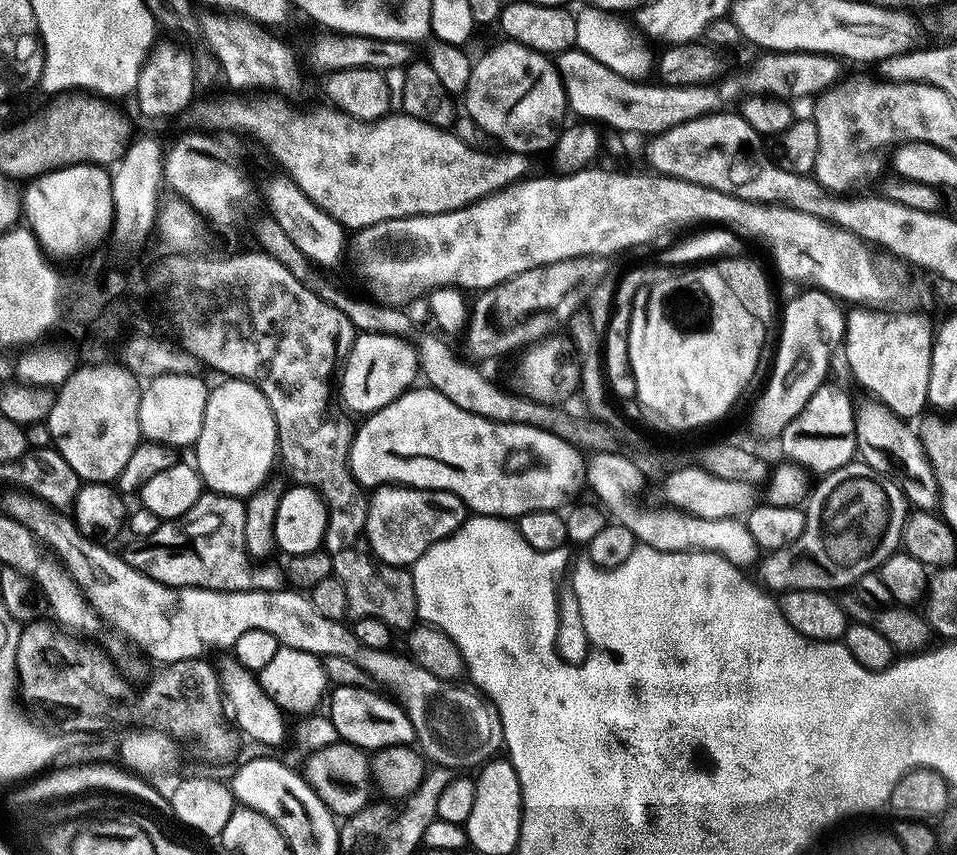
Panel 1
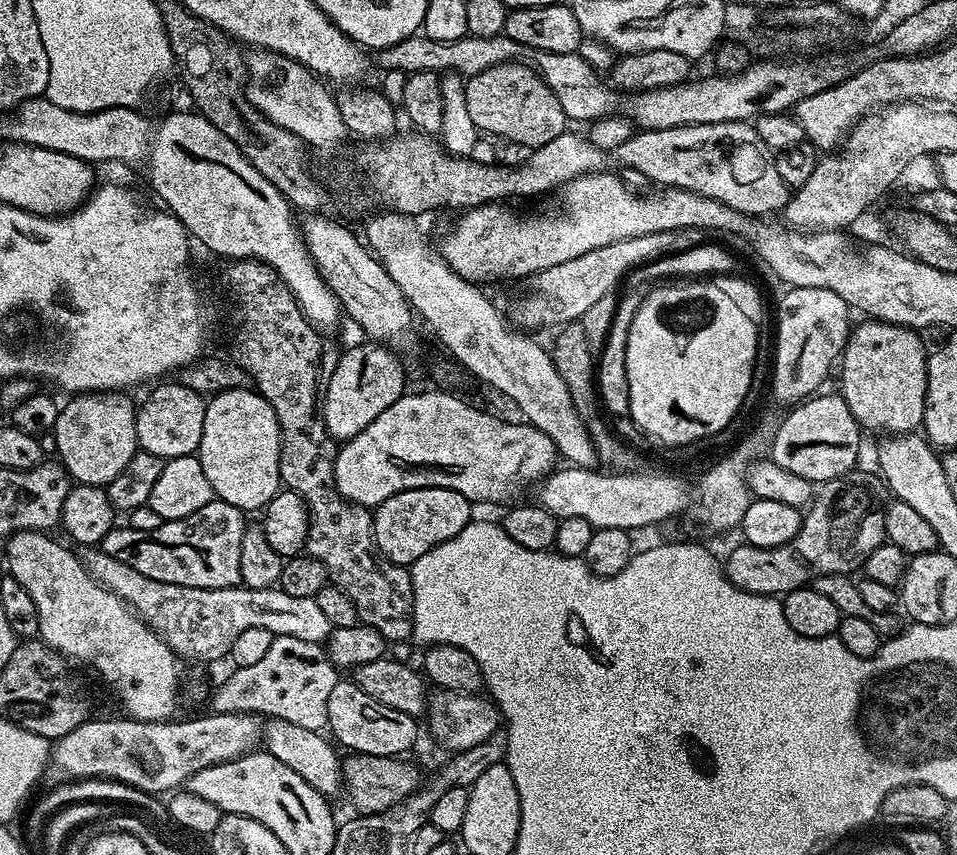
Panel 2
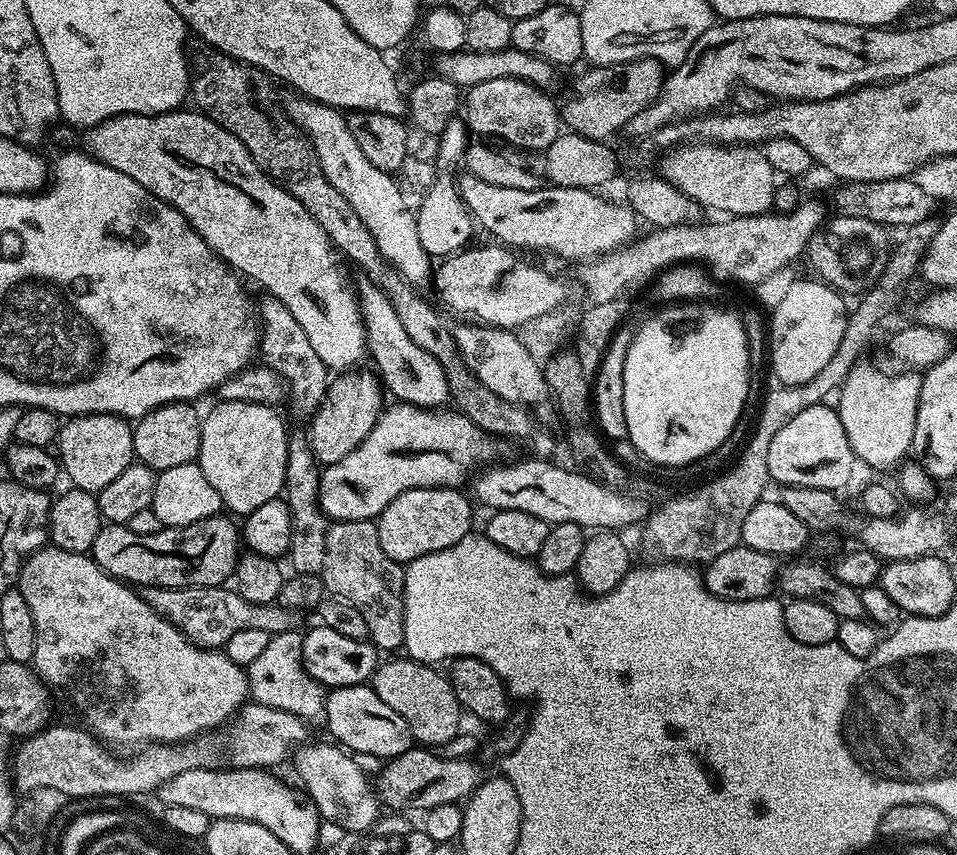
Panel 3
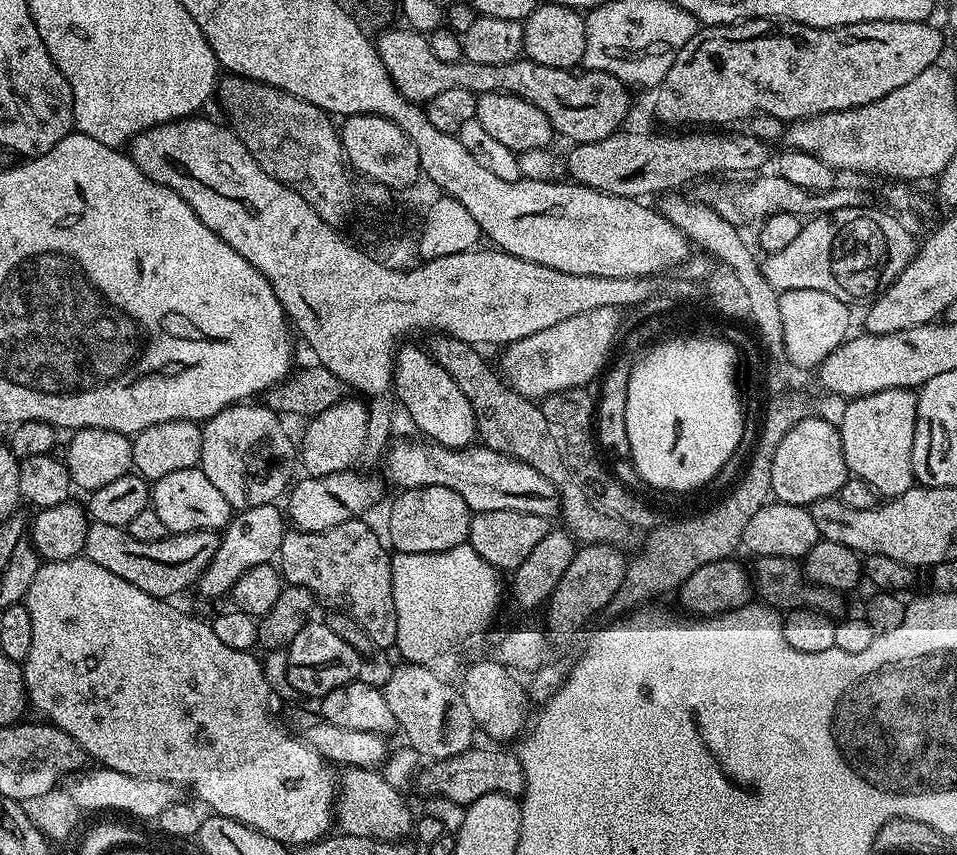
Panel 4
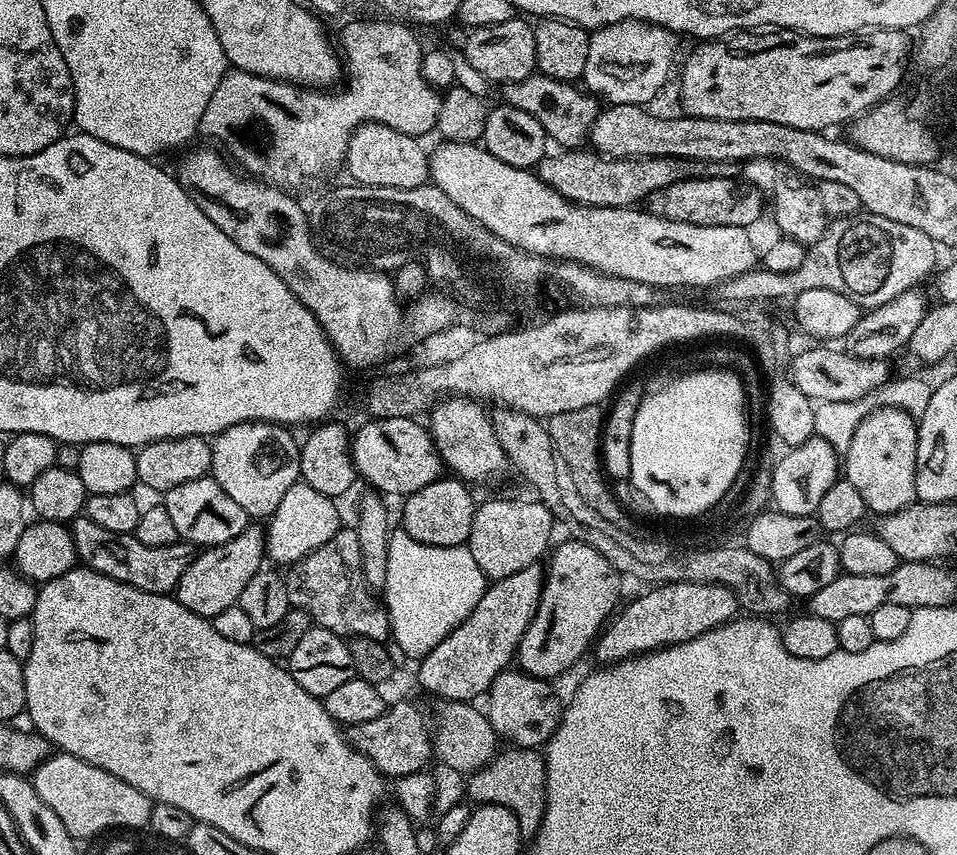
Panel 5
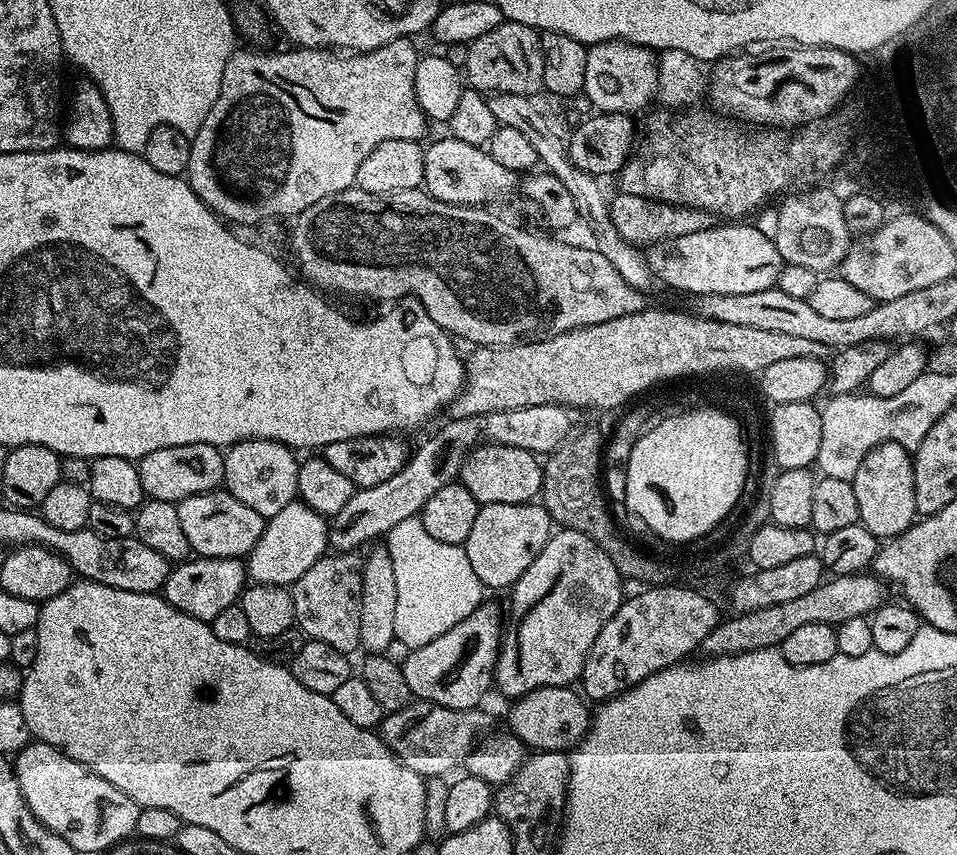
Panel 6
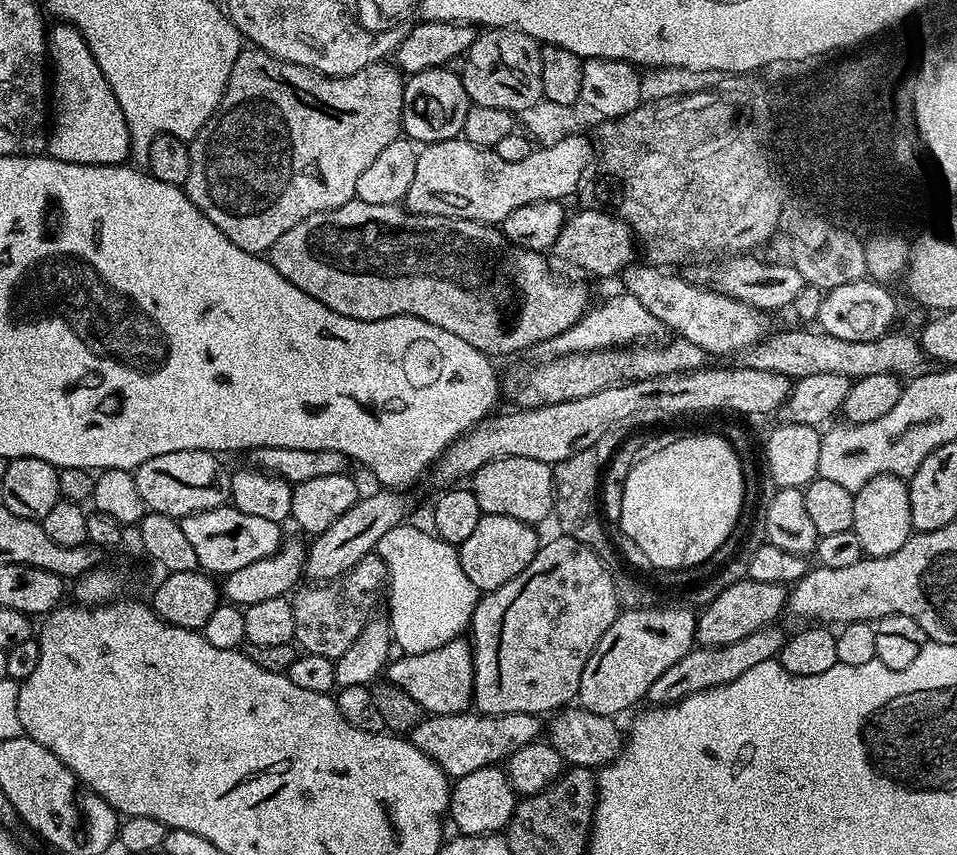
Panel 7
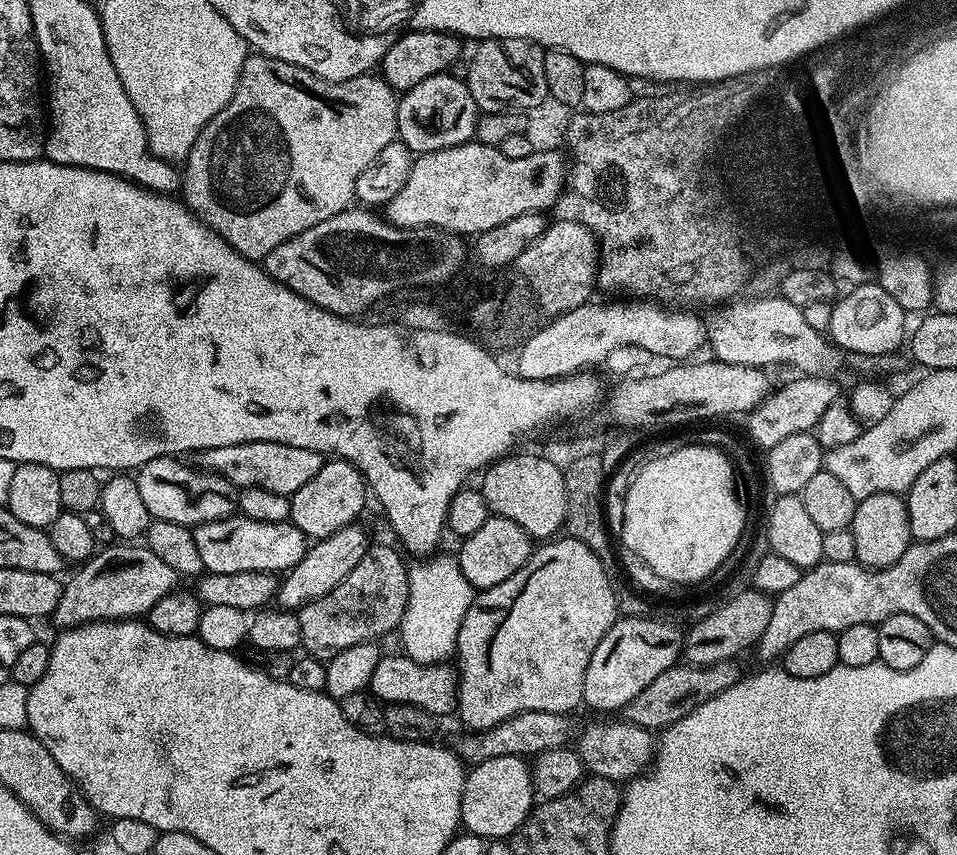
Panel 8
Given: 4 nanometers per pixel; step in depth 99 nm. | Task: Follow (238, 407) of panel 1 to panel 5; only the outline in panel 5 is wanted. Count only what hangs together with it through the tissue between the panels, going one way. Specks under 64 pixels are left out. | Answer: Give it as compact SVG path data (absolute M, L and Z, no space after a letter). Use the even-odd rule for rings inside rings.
M251 420L242 422L238 426L230 426L226 431L218 433L211 441L212 446L212 471L210 473L213 480L246 510L250 518L267 518L278 510L278 502L282 502L286 490L294 486L300 480L300 444L291 436L289 429L282 424L271 424L261 420Z

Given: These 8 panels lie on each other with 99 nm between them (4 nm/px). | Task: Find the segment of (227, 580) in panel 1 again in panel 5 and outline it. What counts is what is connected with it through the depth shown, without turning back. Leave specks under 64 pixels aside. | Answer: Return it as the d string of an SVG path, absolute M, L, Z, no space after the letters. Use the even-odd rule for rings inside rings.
M79 515L70 524L76 559L85 568L93 568L98 574L106 574L123 584L141 588L144 592L171 593L176 583L186 574L186 566L190 566L194 555L193 545L177 542L170 546L146 546L146 542L138 542L135 534L114 534L110 530L102 530L86 515Z

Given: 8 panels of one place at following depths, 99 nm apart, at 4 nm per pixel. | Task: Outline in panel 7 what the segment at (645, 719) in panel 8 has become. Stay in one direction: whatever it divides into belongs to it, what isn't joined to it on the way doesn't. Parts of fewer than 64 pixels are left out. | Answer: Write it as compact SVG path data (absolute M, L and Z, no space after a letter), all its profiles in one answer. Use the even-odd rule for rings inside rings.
M779 623L766 624L755 632L746 634L729 644L716 644L712 648L703 646L693 647L687 652L670 670L665 670L663 674L650 686L647 699L653 705L663 706L666 704L676 704L682 698L686 698L695 692L701 692L706 688L720 686L726 682L732 682L738 678L738 674L746 674L753 666L758 666L758 662L766 662L779 657L780 647L786 639L786 632L779 628Z

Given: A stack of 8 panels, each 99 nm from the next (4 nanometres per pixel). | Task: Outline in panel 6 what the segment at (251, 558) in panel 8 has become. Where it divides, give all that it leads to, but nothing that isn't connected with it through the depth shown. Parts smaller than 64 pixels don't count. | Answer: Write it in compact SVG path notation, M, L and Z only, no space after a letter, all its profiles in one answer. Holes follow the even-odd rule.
M217 490L206 494L194 494L190 498L176 504L178 519L183 532L186 533L186 542L190 542L192 552L196 556L209 556L210 558L244 558L248 551L260 541L266 523L265 517L258 514L258 510L250 510L250 506L238 502L227 490Z

